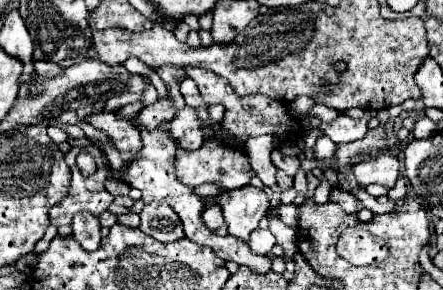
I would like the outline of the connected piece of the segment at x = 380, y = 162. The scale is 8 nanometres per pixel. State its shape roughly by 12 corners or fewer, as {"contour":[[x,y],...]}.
{"contour":[[387,153],[359,161],[359,185],[393,189],[399,161]]}

